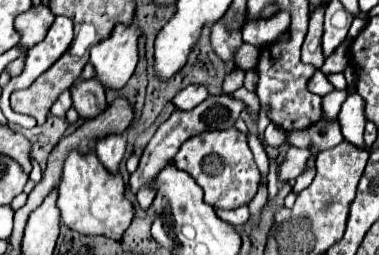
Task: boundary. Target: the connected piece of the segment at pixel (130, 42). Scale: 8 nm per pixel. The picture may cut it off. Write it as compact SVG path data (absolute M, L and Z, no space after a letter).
M133 22L131 26L117 26L107 40L91 48L91 64L95 68L95 80L99 80L103 88L119 90L133 76L133 70L137 66L137 38L139 32L137 32L137 24Z

